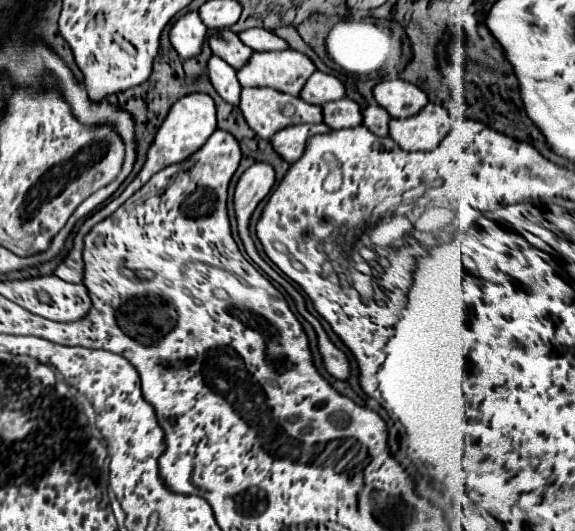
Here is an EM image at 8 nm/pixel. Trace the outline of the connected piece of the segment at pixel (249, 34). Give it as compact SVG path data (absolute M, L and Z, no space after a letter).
M251 28L239 34L241 42L245 46L249 46L251 50L261 50L261 52L269 52L269 50L287 50L287 42L281 40L279 36L275 36L271 30L265 28Z

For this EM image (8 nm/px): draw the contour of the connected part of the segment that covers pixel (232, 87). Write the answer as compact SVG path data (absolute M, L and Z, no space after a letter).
M211 56L207 62L207 76L225 102L239 104L241 84L237 82L237 72L225 60L221 60L219 56Z

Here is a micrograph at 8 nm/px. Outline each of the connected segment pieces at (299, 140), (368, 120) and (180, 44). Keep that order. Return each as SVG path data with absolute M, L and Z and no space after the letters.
M299 124L299 126L287 126L279 130L275 136L271 136L273 150L289 164L297 162L305 150L305 142L309 136L315 134L327 134L329 128L325 124Z
M371 104L363 110L363 126L367 126L375 136L387 136L389 134L389 120L391 116L383 112L377 104Z
M187 12L171 26L169 40L171 40L173 48L177 50L177 54L183 60L187 60L187 58L193 58L201 52L205 32L207 32L207 28L201 22L199 14L197 12Z

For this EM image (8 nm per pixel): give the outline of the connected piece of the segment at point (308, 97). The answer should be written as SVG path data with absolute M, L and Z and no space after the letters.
M315 72L315 74L309 76L309 80L305 82L305 86L301 88L301 94L299 96L307 104L323 106L325 102L341 100L345 96L345 86L341 84L339 78L335 78L331 74Z

